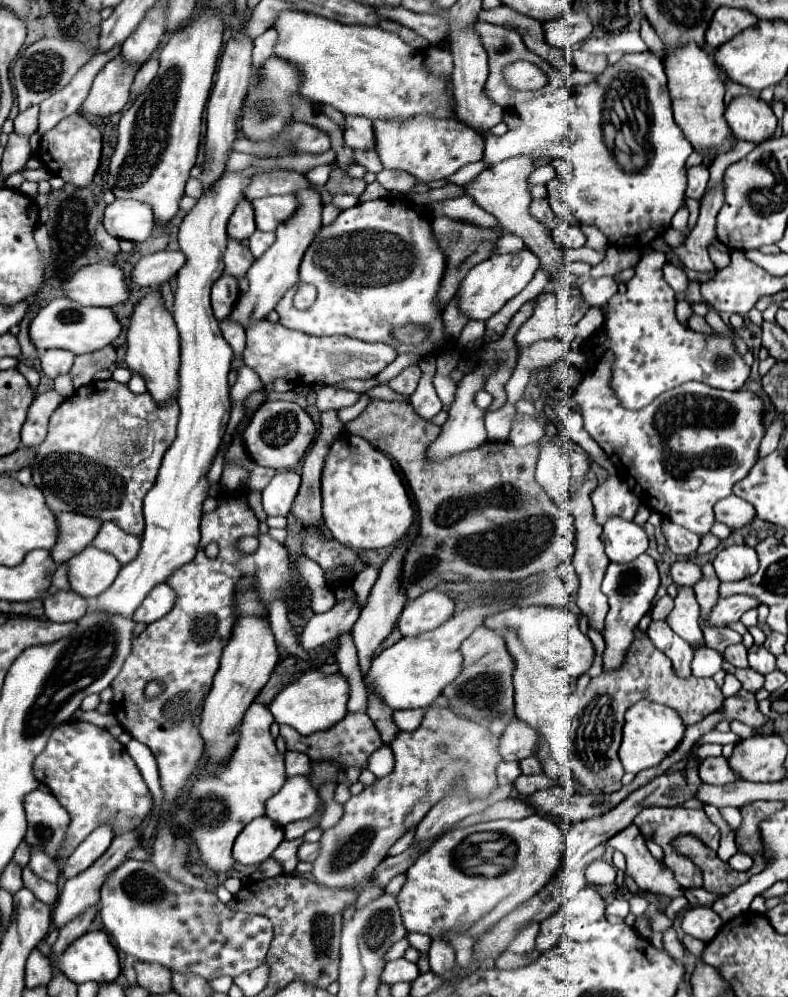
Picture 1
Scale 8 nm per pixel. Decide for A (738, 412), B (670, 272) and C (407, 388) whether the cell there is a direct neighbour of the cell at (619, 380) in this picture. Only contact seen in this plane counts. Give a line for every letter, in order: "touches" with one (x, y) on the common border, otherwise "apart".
A: touches (663, 392)
B: touches (666, 280)
C: apart

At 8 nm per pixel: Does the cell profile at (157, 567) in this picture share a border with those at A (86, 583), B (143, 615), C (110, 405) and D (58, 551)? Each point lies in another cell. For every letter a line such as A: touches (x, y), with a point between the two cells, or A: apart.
A: touches (110, 585)
B: touches (145, 597)
C: touches (160, 465)
D: apart

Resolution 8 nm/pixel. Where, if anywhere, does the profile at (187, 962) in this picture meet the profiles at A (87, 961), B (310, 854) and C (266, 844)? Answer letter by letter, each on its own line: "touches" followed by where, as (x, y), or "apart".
A: touches (110, 939)
B: apart
C: apart

